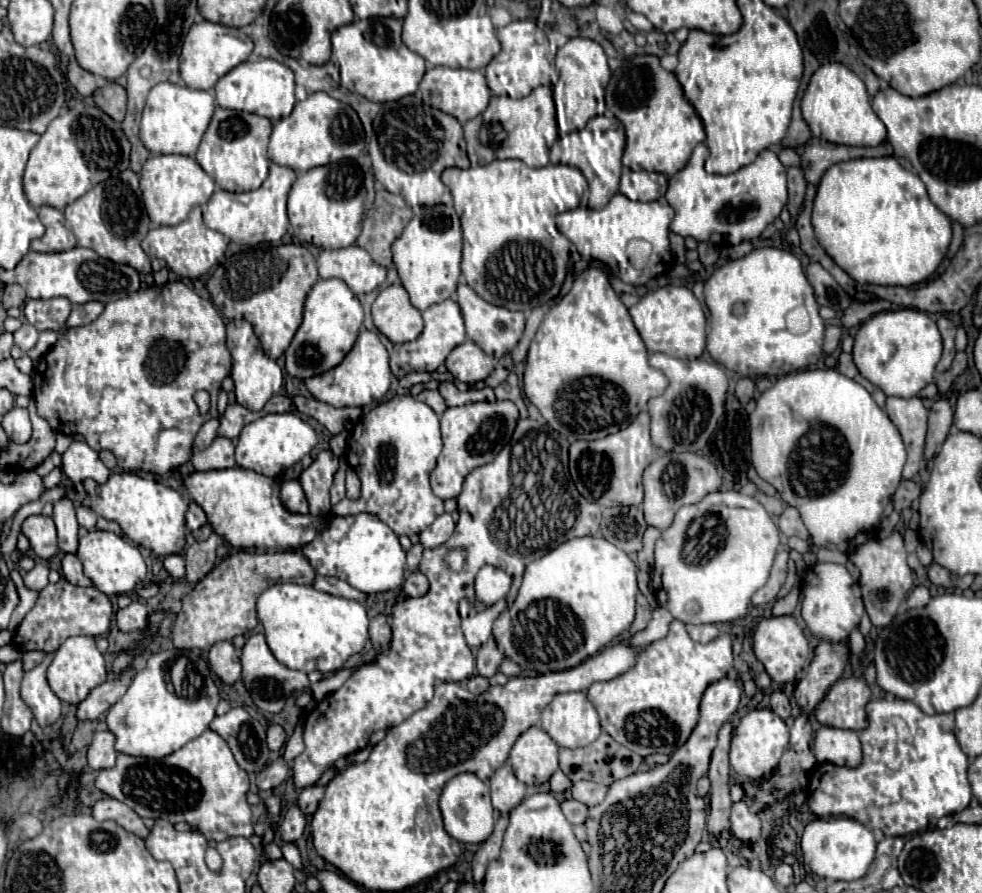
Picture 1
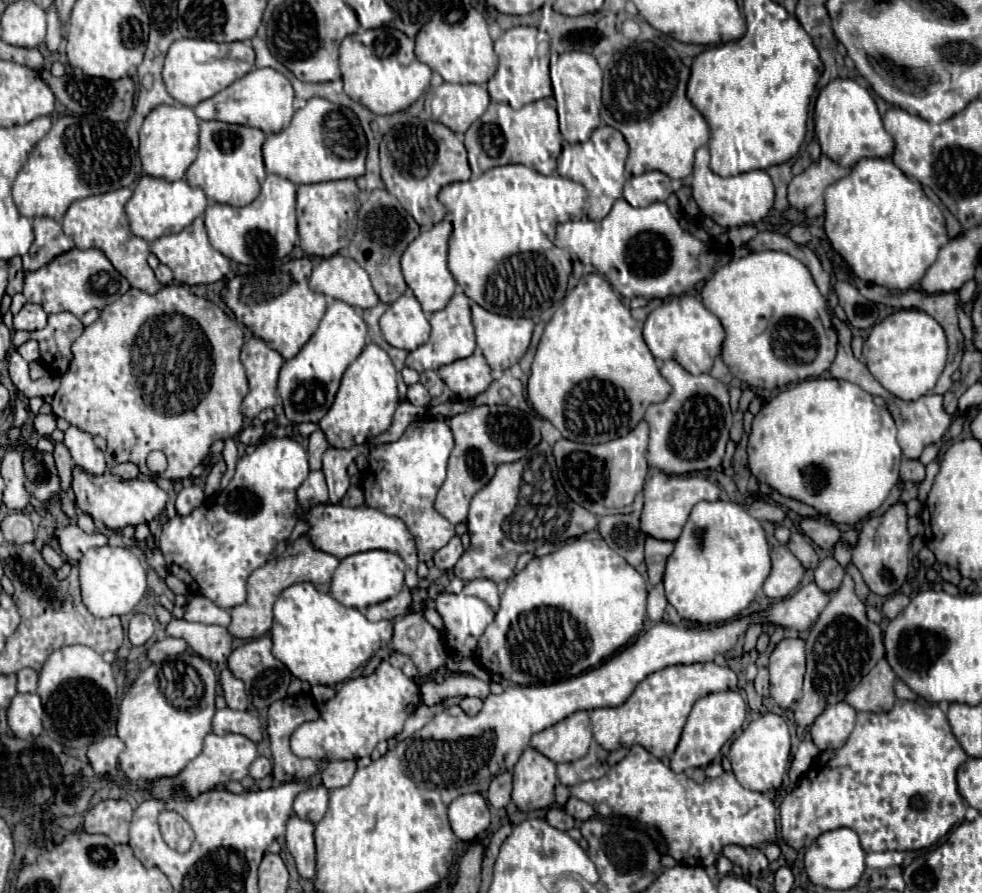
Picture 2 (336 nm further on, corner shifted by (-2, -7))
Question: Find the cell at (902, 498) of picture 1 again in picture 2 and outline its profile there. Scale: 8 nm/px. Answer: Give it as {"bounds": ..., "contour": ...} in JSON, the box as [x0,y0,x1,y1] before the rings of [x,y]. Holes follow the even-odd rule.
{"bounds":[899,458,925,482],"contour":[[[903,458],[899,472],[901,472],[901,478],[903,478],[905,482],[907,482],[907,480],[911,480],[911,482],[921,482],[921,480],[925,478],[925,466],[923,466],[919,460],[907,460],[907,458]]]}

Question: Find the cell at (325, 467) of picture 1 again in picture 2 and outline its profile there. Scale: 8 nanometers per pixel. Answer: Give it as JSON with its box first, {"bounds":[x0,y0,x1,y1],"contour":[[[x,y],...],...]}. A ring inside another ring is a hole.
{"bounds":[323,444,373,504],"contour":[[[373,444],[354,446],[351,449],[327,448],[323,454],[323,474],[329,486],[329,502],[339,504],[339,500],[349,490],[349,474],[347,466],[353,462],[355,456],[368,455]]]}

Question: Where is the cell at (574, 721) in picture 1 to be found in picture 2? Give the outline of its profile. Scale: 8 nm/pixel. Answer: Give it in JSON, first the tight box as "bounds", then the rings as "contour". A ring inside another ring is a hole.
{"bounds":[531,712,593,762],"contour":[[[575,712],[561,720],[559,724],[535,734],[531,746],[547,756],[551,762],[571,762],[587,754],[593,740],[591,722],[587,712]]]}

